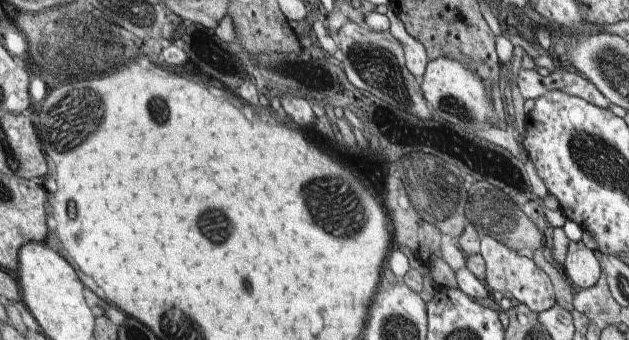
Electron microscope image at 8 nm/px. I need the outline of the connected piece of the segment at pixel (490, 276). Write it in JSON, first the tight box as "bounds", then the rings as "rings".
{"bounds":[480,236,559,314],"rings":[[[493,236],[482,238],[480,254],[485,261],[485,285],[491,293],[500,292],[510,298],[513,297],[536,314],[553,308],[559,302],[547,273],[541,270],[530,258],[520,256],[513,249],[500,244],[498,240],[494,240]]]}

